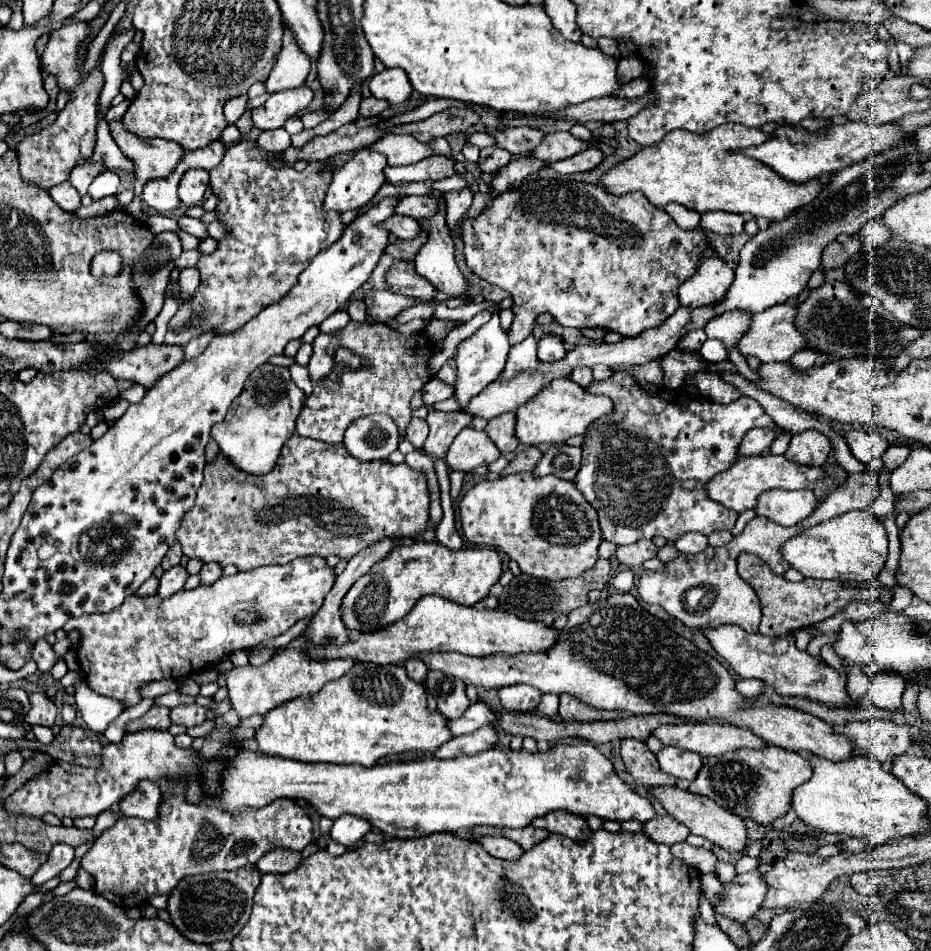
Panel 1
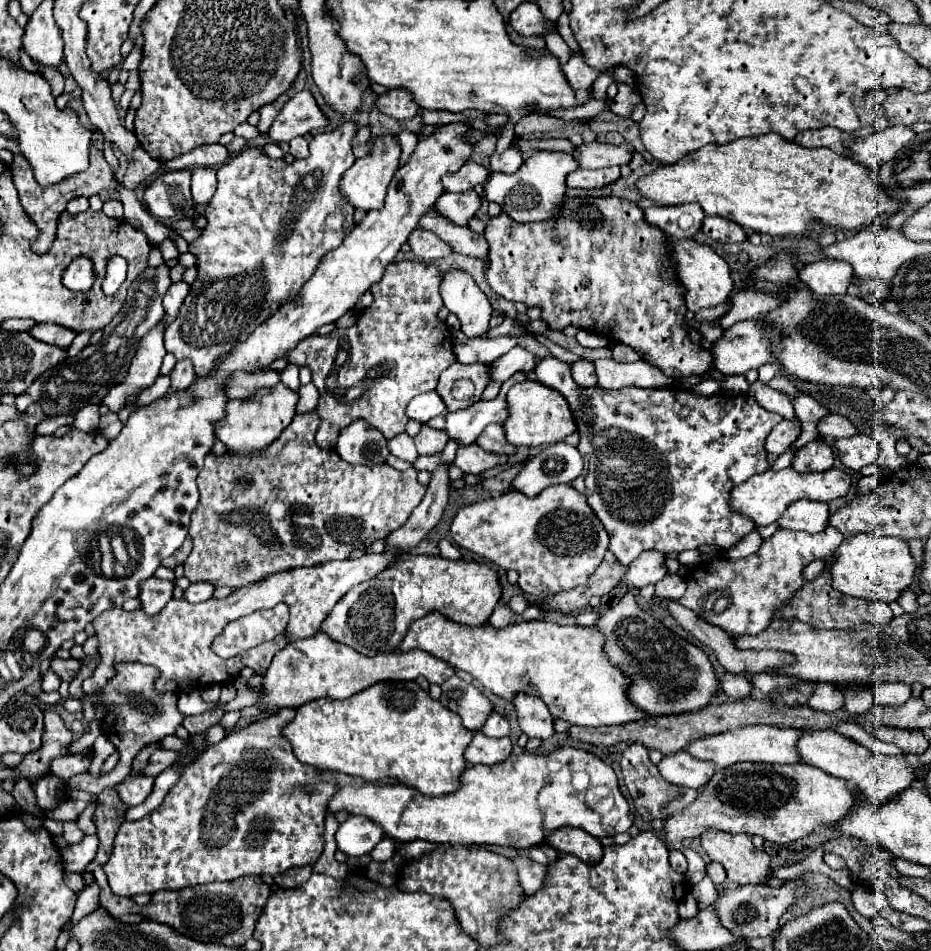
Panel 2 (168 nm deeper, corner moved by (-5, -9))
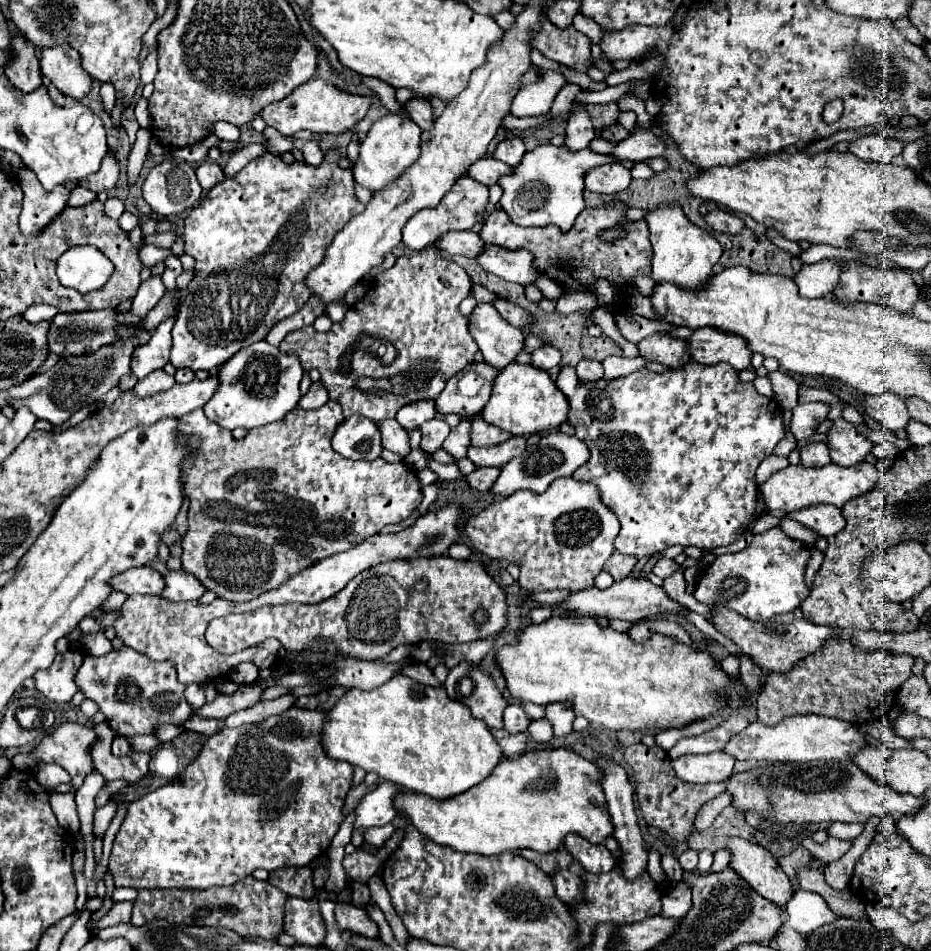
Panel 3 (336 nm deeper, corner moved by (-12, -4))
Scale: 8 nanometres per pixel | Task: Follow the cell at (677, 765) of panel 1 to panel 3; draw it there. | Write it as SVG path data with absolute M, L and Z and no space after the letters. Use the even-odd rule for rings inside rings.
M725 752L709 754L685 754L673 760L673 770L683 782L709 784L725 782L733 774L735 758Z

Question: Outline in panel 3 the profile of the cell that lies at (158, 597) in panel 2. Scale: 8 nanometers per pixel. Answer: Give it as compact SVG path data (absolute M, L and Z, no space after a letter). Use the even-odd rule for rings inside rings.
M131 568L129 572L123 572L111 580L113 588L119 592L125 592L127 596L131 594L151 594L151 596L161 596L163 592L163 576L151 568Z

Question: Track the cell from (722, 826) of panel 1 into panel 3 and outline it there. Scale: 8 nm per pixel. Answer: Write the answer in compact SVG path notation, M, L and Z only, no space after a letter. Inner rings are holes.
M739 836L729 838L725 848L731 852L731 870L747 880L757 894L785 908L787 900L793 896L793 888L787 874L777 864L777 858L767 848Z

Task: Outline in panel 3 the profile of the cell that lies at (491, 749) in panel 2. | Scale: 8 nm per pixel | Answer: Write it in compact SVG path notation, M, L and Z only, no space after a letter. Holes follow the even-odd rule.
M491 730L497 744L503 748L505 758L515 758L527 748L527 734L509 734L507 730Z

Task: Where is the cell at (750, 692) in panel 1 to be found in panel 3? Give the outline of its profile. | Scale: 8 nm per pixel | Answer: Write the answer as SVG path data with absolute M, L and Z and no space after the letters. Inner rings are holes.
M731 654L721 662L721 668L725 670L725 674L729 674L729 678L739 676L739 660L735 656L731 656Z

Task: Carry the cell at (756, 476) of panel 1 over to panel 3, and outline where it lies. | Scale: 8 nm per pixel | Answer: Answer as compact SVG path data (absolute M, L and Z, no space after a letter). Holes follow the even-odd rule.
M859 462L855 466L839 466L839 464L827 464L823 468L803 468L801 464L797 466L787 466L783 470L777 470L767 478L767 482L759 484L759 494L767 506L767 512L781 510L781 512L793 512L811 504L833 504L841 508L847 500L857 498L865 492L869 492L881 478L881 472L867 462Z

